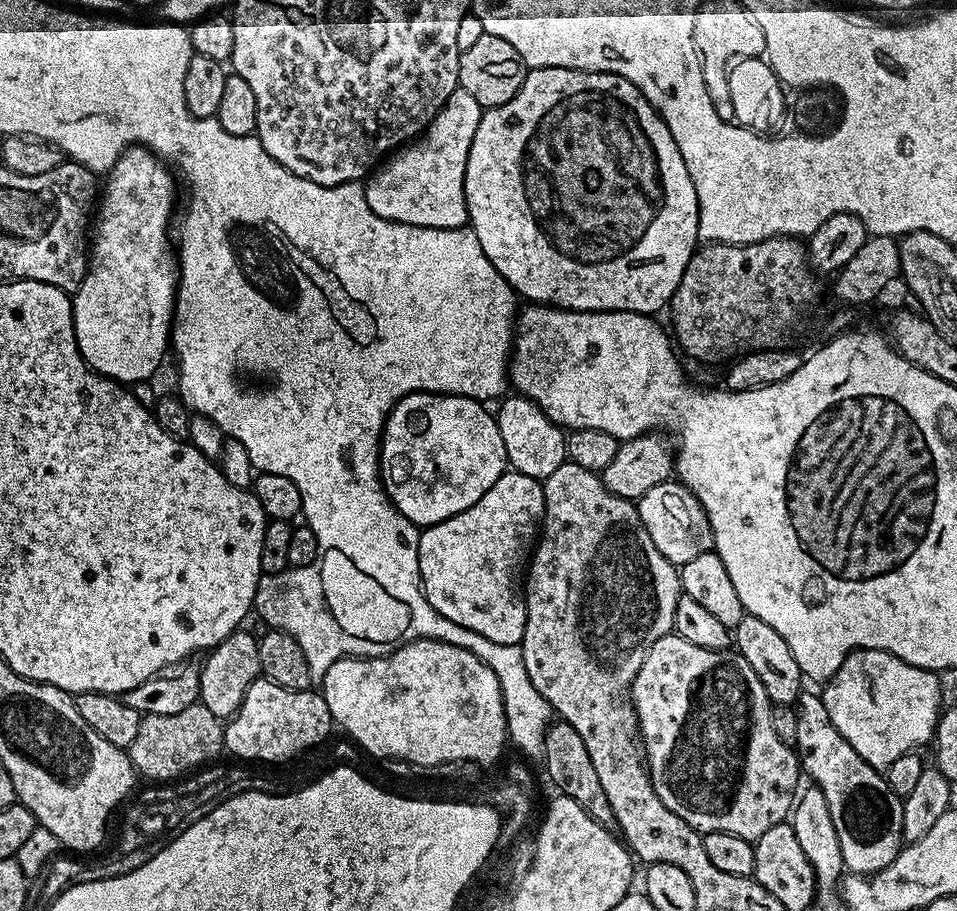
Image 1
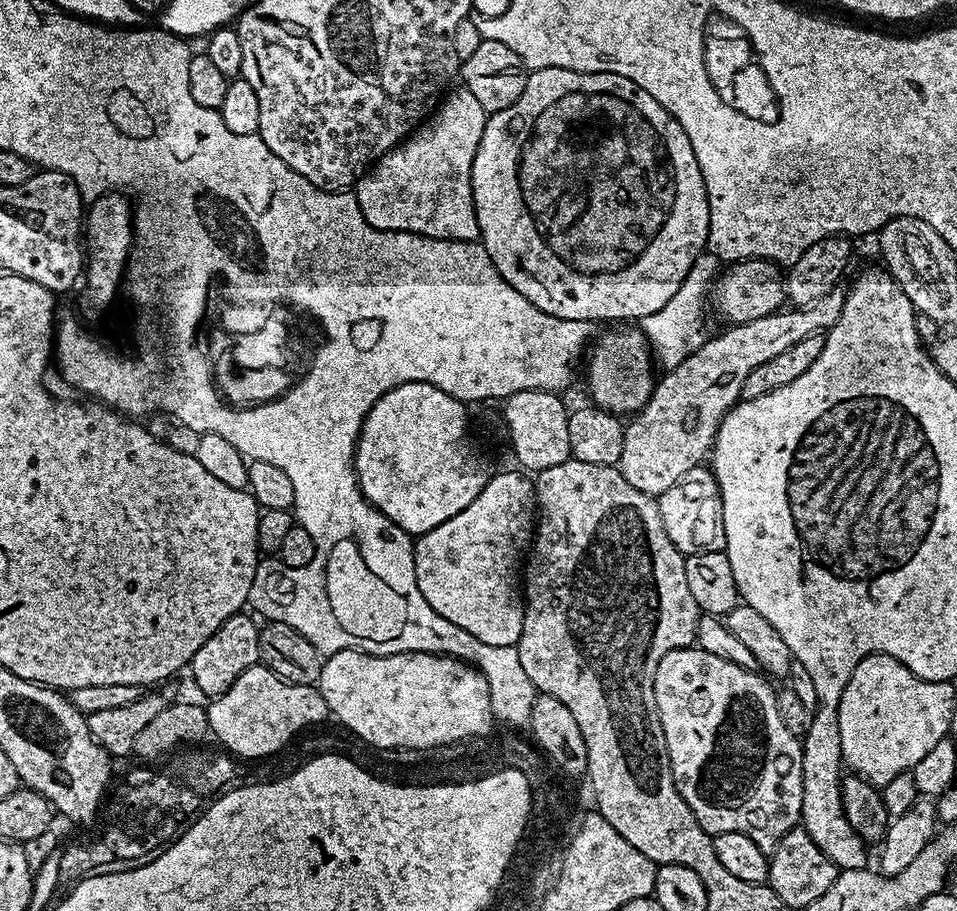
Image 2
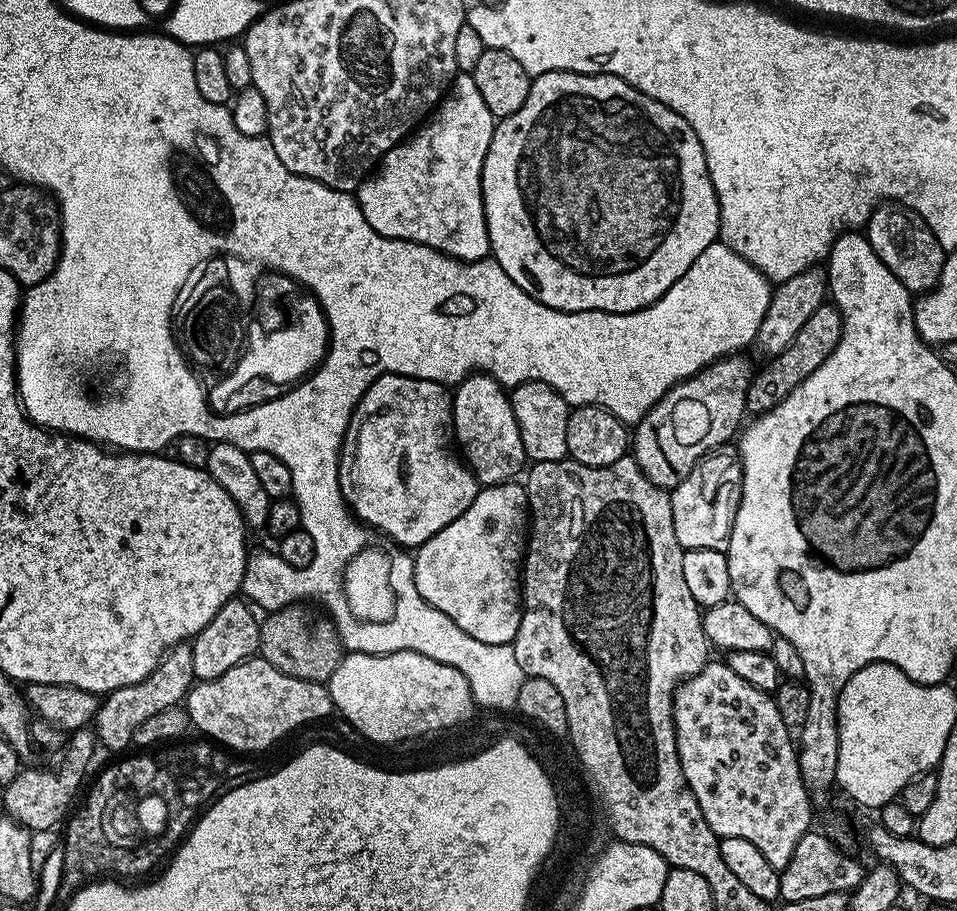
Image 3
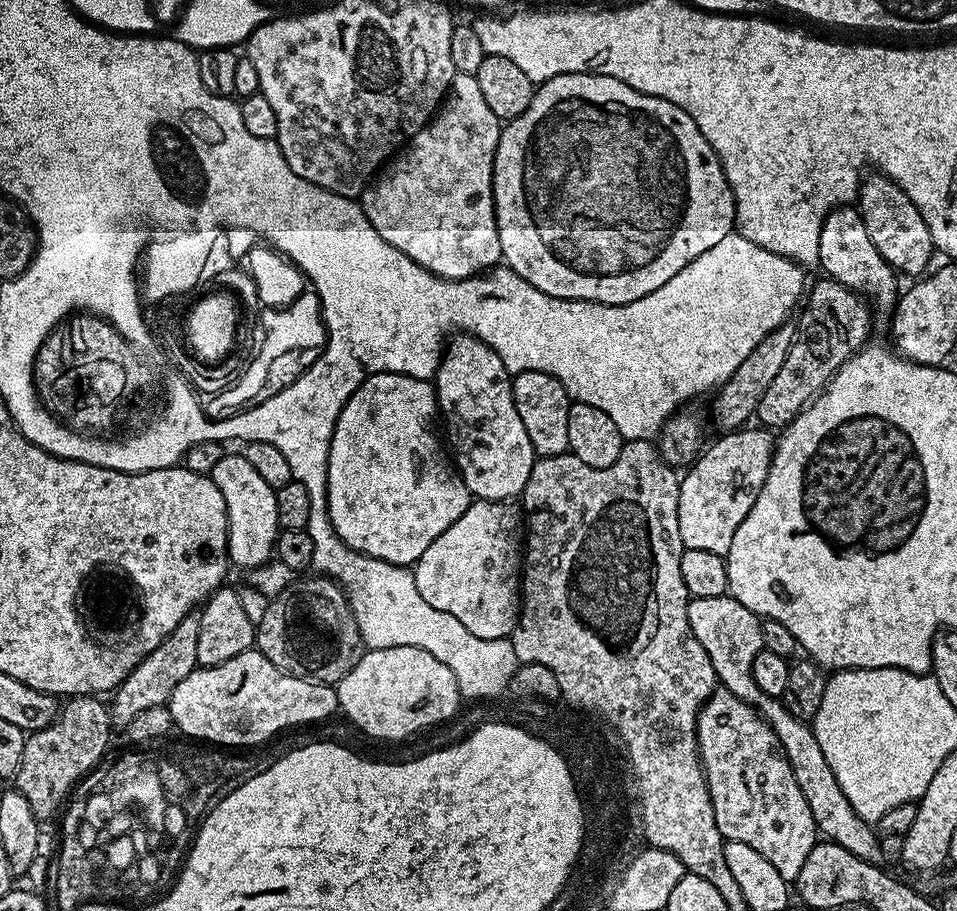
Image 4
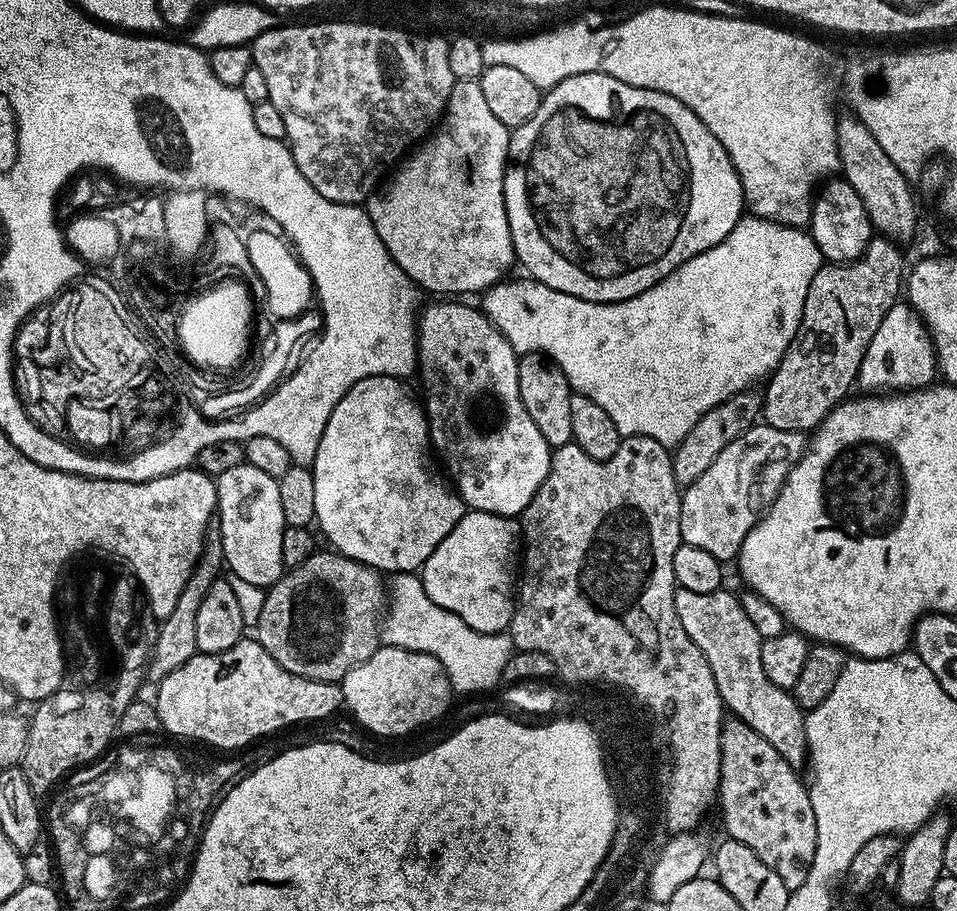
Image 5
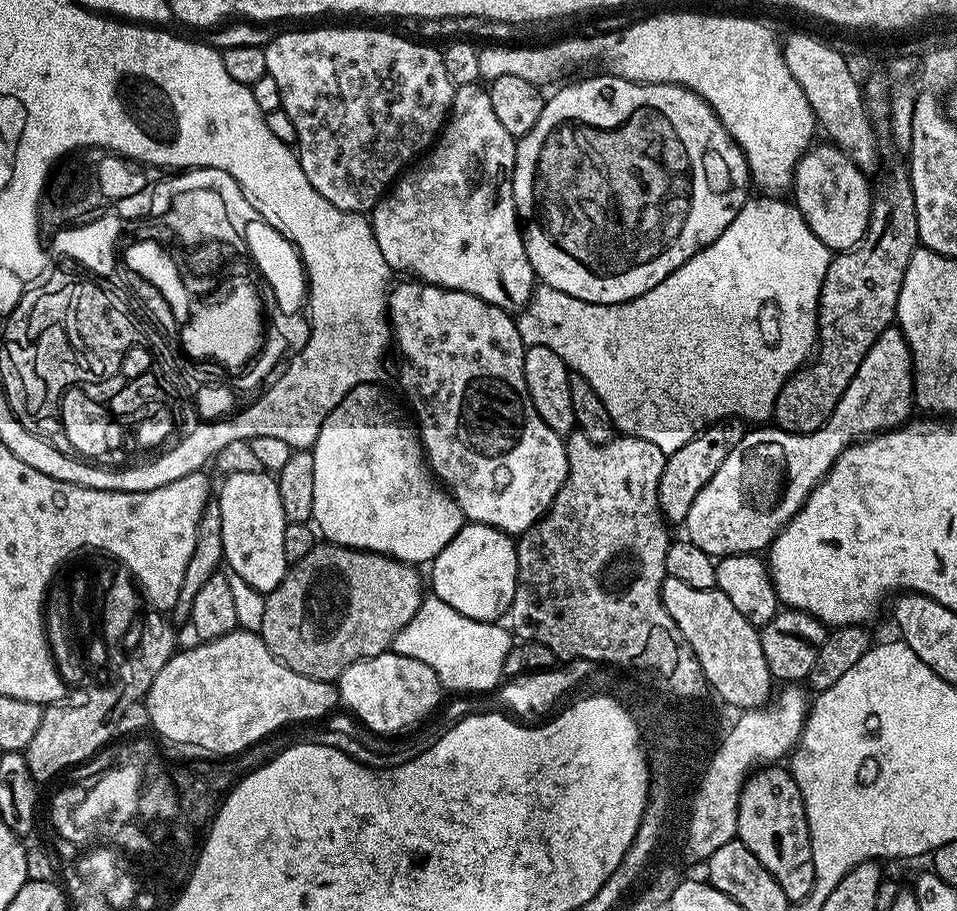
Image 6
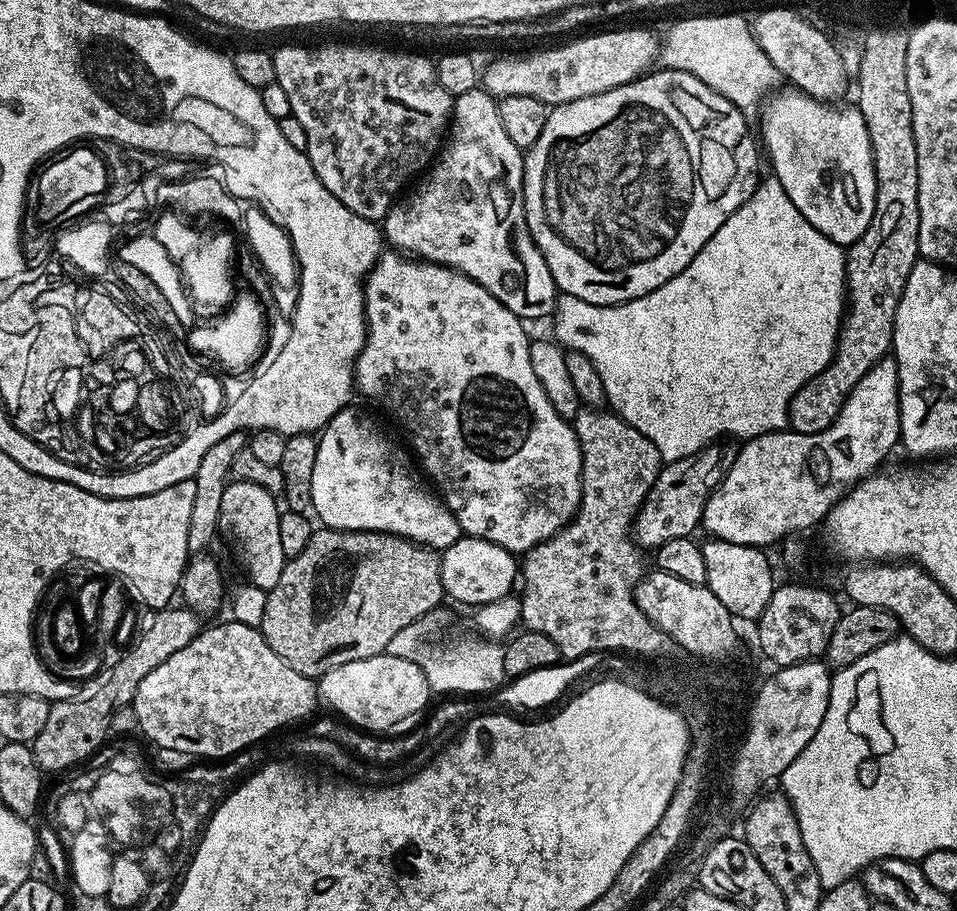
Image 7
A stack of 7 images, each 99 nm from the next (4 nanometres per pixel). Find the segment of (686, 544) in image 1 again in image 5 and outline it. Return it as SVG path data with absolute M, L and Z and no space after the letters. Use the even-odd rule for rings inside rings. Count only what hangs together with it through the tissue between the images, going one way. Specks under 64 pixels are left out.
M763 422L747 428L718 454L718 458L714 458L714 462L710 462L710 470L706 470L702 478L683 489L681 541L698 546L698 550L706 550L706 554L714 554L721 562L735 561L746 534L750 534L766 505L782 490L805 447L806 436L802 432L774 430Z

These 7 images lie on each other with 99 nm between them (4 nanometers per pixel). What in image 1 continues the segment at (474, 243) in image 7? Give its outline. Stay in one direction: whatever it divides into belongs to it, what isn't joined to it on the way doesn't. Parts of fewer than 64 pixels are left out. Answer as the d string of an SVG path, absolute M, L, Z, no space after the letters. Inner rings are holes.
M456 88L427 128L415 140L391 153L367 177L364 193L370 210L378 218L410 226L465 227L468 224L464 193L466 158L470 158L470 142L474 142L481 115L480 103L464 88Z

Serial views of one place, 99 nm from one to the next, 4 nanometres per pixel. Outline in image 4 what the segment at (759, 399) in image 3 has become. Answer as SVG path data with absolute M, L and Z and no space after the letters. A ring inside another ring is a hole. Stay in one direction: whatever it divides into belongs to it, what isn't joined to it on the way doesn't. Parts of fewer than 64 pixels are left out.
M821 278L813 288L811 285L798 312L801 320L798 320L790 354L786 354L786 362L782 362L782 367L770 381L766 394L762 394L758 401L755 419L769 430L782 430L791 424L792 419L828 387L832 375L869 343L871 315L873 313L870 311L869 301L860 293L842 286L837 280Z

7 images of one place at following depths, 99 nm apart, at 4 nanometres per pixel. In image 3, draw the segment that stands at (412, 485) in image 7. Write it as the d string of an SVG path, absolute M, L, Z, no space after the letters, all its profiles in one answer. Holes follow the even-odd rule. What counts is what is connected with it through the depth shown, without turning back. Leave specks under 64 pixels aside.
M380 376L373 384L368 387L362 394L362 398L356 404L352 411L350 422L346 426L344 441L340 447L340 465L338 466L338 486L342 490L342 498L348 503L352 510L352 515L360 521L361 524L375 530L379 535L386 536L393 540L395 544L403 546L408 550L415 550L424 544L438 530L450 526L454 518L458 518L468 509L470 502L474 502L478 491L478 481L472 475L472 469L459 455L456 456L448 447L453 447L454 429L452 426L452 392L445 385L438 382L430 382L422 378L413 376Z

